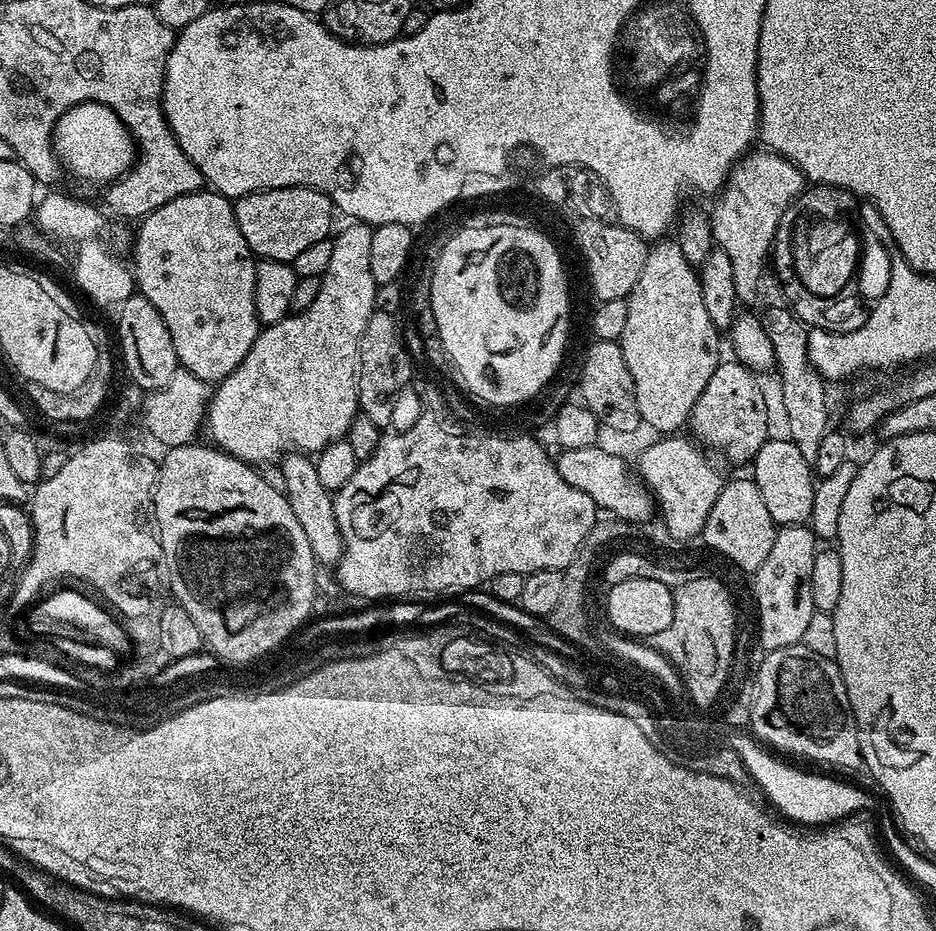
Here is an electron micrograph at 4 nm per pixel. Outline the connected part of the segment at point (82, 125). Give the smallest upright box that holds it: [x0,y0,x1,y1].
[52,104,134,186]

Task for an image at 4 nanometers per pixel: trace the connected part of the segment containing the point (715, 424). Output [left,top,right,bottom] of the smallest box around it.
[687,358,768,464]

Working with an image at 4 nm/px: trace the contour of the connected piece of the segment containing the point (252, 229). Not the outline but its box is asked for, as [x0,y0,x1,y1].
[234,188,333,262]

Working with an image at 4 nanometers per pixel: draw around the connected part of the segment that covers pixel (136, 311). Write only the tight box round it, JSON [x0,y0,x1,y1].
[116,294,178,390]

